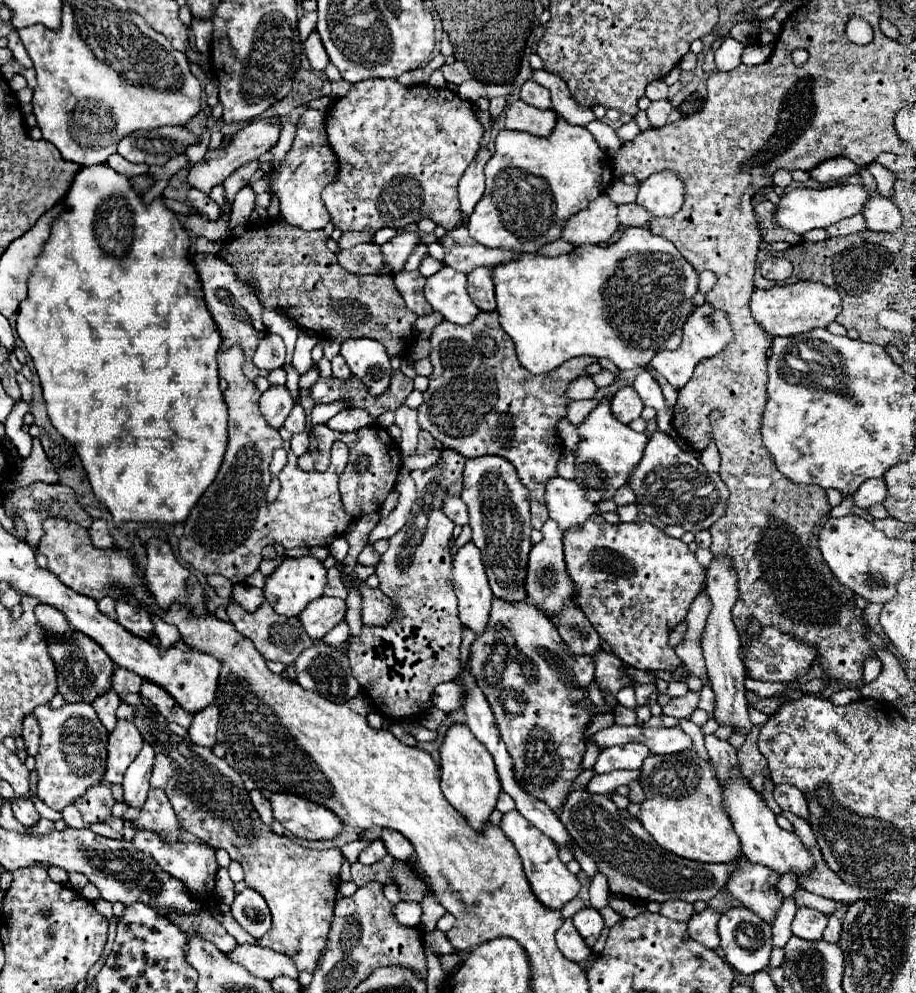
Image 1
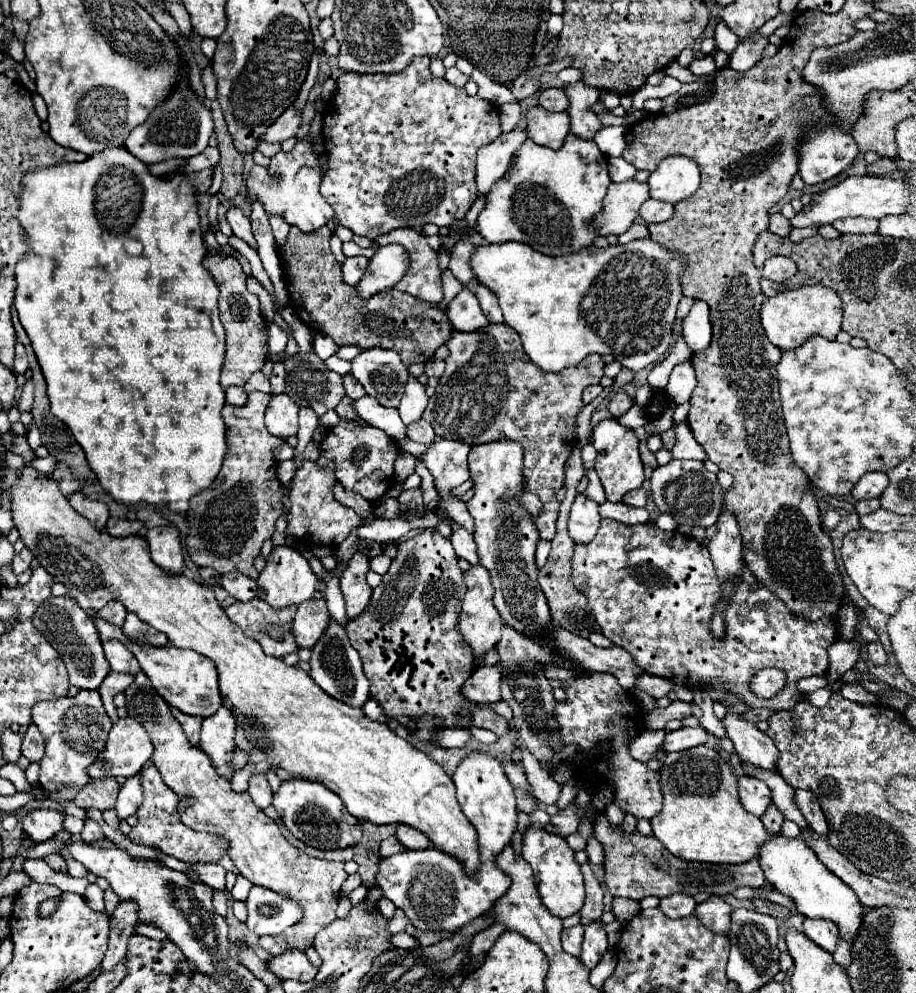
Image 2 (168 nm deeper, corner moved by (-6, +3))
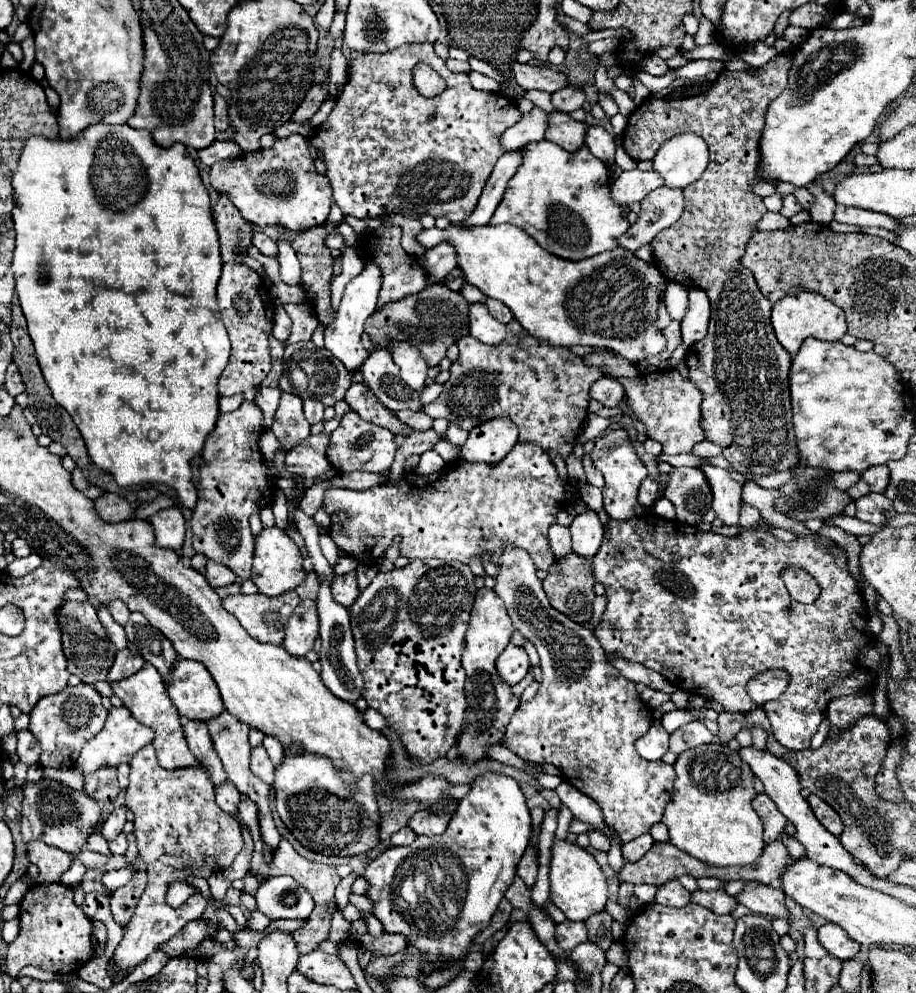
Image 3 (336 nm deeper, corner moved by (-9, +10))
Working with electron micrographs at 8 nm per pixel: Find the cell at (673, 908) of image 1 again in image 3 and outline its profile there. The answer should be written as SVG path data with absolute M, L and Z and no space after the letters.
M670 881L668 885L658 887L656 893L656 903L660 905L668 905L668 907L686 907L690 901L690 891L686 891L680 881Z

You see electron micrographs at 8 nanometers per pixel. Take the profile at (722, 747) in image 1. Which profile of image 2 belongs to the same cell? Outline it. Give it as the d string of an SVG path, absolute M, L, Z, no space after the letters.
M751 776L739 778L739 798L743 808L753 816L763 816L773 800L769 786Z

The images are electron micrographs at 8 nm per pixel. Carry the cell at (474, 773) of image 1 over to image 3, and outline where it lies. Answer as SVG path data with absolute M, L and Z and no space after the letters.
M488 771L470 783L470 791L460 799L448 829L434 837L416 837L408 847L388 847L368 867L364 877L370 883L368 899L374 903L374 915L382 921L386 933L404 933L408 943L426 955L424 971L430 973L442 959L464 959L476 933L480 933L498 909L500 899L512 885L516 865L530 843L530 811L516 779Z

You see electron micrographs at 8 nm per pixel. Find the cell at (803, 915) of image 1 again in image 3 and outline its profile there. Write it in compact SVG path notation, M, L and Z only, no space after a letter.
M830 921L818 929L818 939L830 955L834 955L842 961L848 957L852 959L860 951L860 945L856 941L852 941L842 927L838 927Z

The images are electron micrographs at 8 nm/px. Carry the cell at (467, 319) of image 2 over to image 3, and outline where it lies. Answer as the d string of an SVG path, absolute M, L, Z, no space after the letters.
M470 303L470 335L482 343L498 345L506 335L506 325L490 317L484 303Z

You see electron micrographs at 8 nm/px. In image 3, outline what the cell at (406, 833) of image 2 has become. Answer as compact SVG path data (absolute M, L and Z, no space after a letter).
M450 803L450 807L444 809L442 813L432 813L430 809L420 809L418 813L412 815L412 819L408 821L408 827L416 835L440 835L446 831L454 811L456 811L456 803Z

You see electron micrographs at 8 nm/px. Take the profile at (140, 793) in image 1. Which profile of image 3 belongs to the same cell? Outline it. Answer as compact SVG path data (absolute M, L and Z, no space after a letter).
M122 805L122 807L114 809L114 811L108 815L108 819L104 821L104 825L102 825L102 835L104 835L106 841L114 839L114 837L122 831L122 827L124 827L124 823L126 823L126 811L128 811L126 805Z

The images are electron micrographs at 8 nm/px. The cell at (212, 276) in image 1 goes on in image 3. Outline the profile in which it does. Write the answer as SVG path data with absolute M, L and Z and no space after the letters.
M226 263L222 277L218 281L218 305L222 321L228 329L232 341L230 361L220 375L218 393L220 395L236 395L244 393L254 385L260 385L262 379L270 371L270 331L272 331L272 299L268 297L260 275L244 263Z

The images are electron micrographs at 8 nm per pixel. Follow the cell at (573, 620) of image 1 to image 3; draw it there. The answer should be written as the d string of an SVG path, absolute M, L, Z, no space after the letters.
M570 551L562 561L554 561L554 565L550 565L548 575L544 579L544 591L550 599L550 605L582 625L586 625L592 617L592 603L594 603L592 587L594 587L594 577L592 577L590 561L574 555L574 551Z

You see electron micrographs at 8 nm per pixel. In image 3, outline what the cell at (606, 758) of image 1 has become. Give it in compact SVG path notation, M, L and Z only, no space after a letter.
M654 721L648 733L636 741L636 751L640 757L650 761L662 759L662 755L668 751L668 731L660 721Z

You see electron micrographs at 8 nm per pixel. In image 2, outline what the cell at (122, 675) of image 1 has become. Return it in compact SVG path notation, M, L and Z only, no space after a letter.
M115 638L103 640L103 650L105 650L105 656L107 656L113 672L137 674L141 670L135 654L131 650L127 650L119 640L115 640Z

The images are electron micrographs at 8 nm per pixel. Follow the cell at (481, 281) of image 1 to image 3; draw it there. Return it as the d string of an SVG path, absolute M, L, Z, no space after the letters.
M486 299L486 307L488 307L488 311L500 321L500 323L510 323L510 319L512 319L512 313L510 313L510 309L502 303L502 301L496 301L496 299Z

